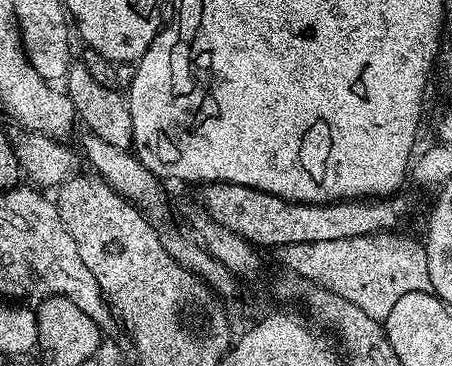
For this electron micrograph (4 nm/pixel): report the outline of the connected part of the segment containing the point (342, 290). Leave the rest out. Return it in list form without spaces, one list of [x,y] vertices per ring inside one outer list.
[[[380,231],[362,237],[291,244],[281,251],[282,260],[289,273],[350,300],[382,324],[406,292],[433,291],[427,245],[414,238],[400,242],[397,236],[391,231]]]

